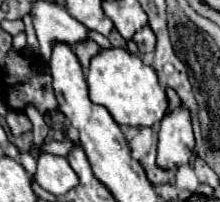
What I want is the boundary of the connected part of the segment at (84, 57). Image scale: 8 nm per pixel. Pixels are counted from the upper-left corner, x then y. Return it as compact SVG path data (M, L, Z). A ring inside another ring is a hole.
M83 45L83 47L75 49L75 55L77 55L77 59L79 59L79 63L81 63L81 67L83 67L83 69L87 69L87 67L89 67L91 59L93 59L97 53L99 53L99 47L97 47L97 45L91 45L91 47Z

